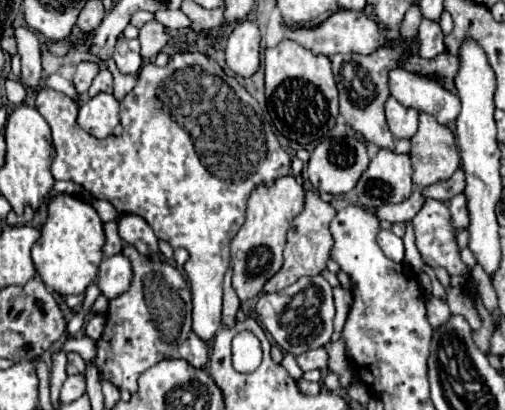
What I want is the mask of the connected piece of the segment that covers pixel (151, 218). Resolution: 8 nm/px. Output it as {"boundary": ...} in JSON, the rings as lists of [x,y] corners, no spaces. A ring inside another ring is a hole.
{"boundary":[[[178,50],[170,54],[170,62],[164,68],[152,62],[142,66],[134,90],[120,100],[124,128],[120,136],[110,135],[109,140],[101,140],[82,130],[76,120],[76,104],[52,88],[42,88],[36,94],[36,110],[52,130],[56,148],[52,176],[56,180],[72,180],[84,186],[94,198],[108,200],[118,212],[142,216],[158,238],[168,240],[172,248],[186,248],[190,252],[184,270],[194,302],[192,328],[202,340],[210,342],[222,326],[222,280],[230,266],[230,240],[246,220],[250,192],[260,182],[272,184],[276,178],[290,174],[290,156],[280,146],[272,124],[266,126],[256,98],[202,52]]]}

